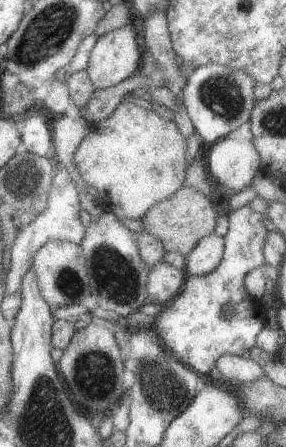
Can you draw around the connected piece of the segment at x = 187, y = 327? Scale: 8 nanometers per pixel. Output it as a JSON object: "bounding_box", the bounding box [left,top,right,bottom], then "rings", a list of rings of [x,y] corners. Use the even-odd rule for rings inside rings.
{"bounding_box":[152,205,269,374],"rings":[[[245,205],[230,212],[229,229],[225,235],[225,247],[220,264],[208,272],[208,274],[186,275],[182,290],[176,295],[169,304],[165,306],[163,312],[156,315],[156,322],[152,325],[158,334],[164,349],[172,352],[178,360],[185,365],[194,368],[200,374],[209,374],[216,368],[217,360],[222,354],[232,356],[242,356],[245,350],[249,350],[256,344],[256,336],[266,324],[266,306],[261,301],[248,293],[244,286],[244,276],[254,268],[265,263],[263,257],[263,244],[269,233],[264,226],[267,220],[264,214],[257,212]],[[224,306],[230,306],[230,318],[224,318]]]}

